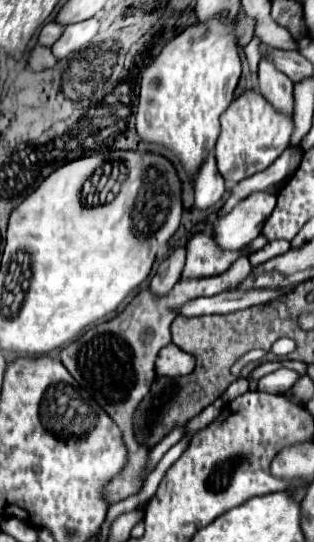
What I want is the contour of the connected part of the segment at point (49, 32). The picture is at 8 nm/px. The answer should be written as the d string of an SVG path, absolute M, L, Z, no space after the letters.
M46 23L38 35L38 43L40 45L46 45L46 47L52 47L52 43L58 41L58 37L62 35L64 27L58 25L58 23Z

